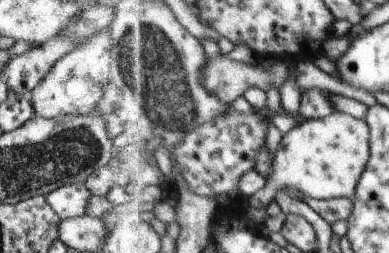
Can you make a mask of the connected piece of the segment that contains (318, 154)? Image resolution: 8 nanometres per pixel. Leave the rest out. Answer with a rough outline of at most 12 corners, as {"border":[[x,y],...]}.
{"border":[[346,113],[303,119],[282,137],[274,174],[252,199],[280,190],[356,198],[372,128]]}

